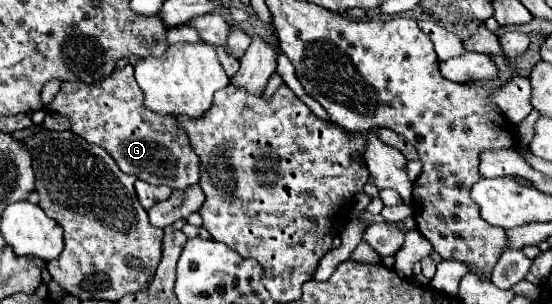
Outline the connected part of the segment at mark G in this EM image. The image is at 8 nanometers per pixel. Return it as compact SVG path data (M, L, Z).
M128 64L124 68L116 68L108 78L96 80L92 84L82 82L62 82L60 92L54 96L54 100L46 106L50 112L58 112L70 120L70 130L84 138L90 144L102 146L118 164L118 168L124 174L134 174L136 178L154 184L154 186L168 186L168 188L188 188L192 184L198 184L200 168L198 168L198 156L192 150L186 132L178 126L176 118L172 116L156 116L154 112L148 112L142 106L140 100L140 88L134 80L134 68Z

